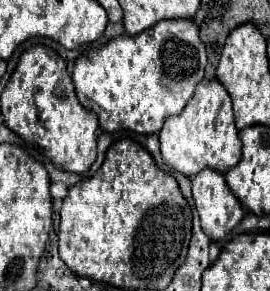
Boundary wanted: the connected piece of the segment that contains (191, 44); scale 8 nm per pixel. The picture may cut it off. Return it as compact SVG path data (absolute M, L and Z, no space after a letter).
M162 20L138 36L116 36L106 46L96 48L90 54L82 54L72 72L76 94L80 104L94 112L100 120L100 128L106 132L130 130L136 134L158 134L166 118L182 112L186 102L194 96L196 86L204 78L206 50L198 34L194 20Z

